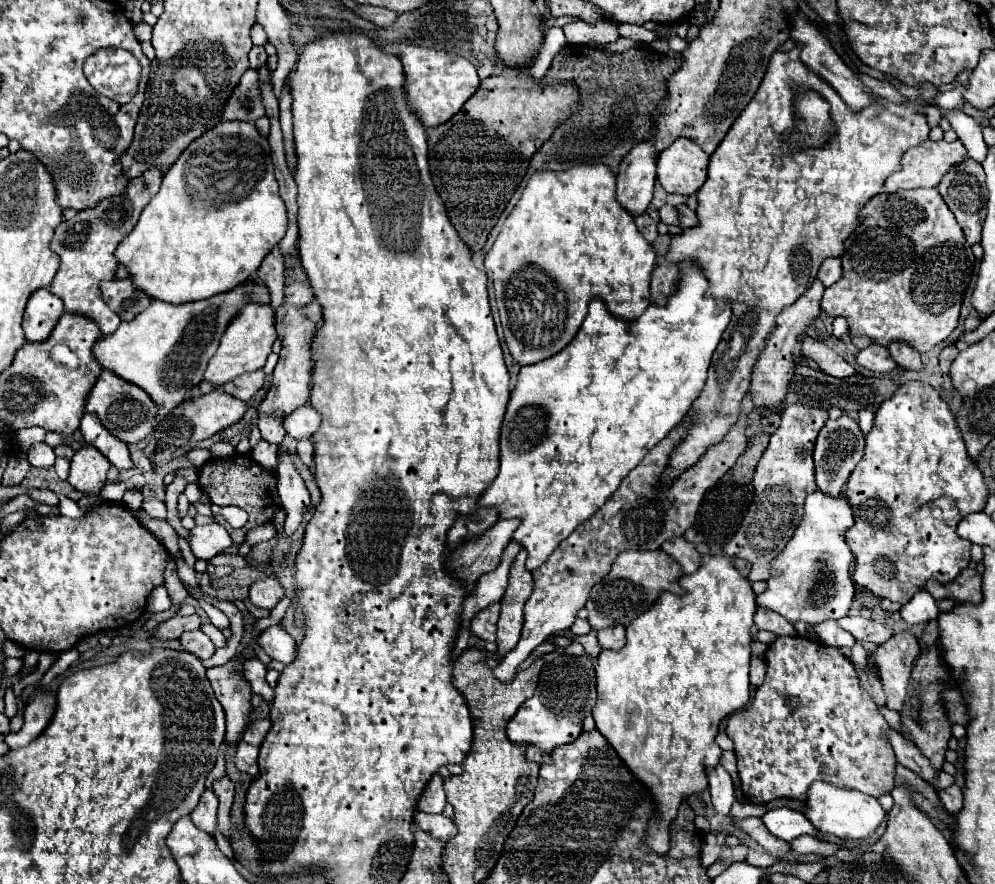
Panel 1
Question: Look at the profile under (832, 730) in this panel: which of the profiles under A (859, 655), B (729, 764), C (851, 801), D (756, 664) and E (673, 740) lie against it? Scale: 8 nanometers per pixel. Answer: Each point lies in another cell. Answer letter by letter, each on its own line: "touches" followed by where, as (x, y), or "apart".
A: touches (853, 666)
B: touches (736, 768)
C: touches (838, 787)
D: touches (765, 672)
E: touches (736, 710)

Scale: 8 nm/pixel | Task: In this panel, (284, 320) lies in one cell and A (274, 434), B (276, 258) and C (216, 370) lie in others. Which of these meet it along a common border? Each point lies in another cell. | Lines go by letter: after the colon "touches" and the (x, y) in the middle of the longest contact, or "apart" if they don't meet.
A: touches (272, 413)
B: touches (283, 285)
C: touches (276, 324)

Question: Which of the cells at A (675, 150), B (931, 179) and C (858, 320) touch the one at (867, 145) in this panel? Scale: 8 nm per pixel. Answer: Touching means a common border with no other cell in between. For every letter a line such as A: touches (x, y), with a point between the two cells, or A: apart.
A: touches (706, 175)
B: touches (901, 159)
C: touches (859, 221)

